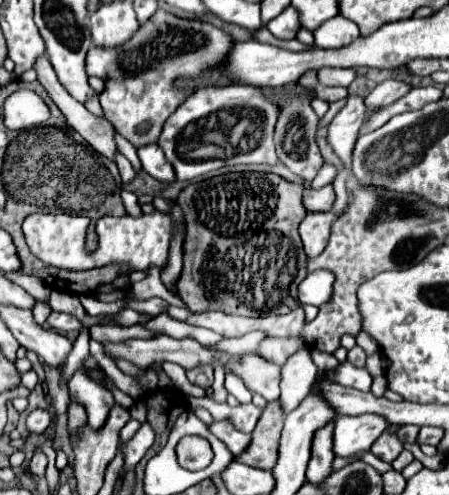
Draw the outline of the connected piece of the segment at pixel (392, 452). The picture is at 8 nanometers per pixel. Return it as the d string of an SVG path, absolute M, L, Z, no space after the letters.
M384 431L384 435L378 437L378 441L372 445L370 451L376 457L384 459L386 463L392 463L400 455L400 451L402 451L402 443L400 443L400 439L396 435L390 435L388 431Z

